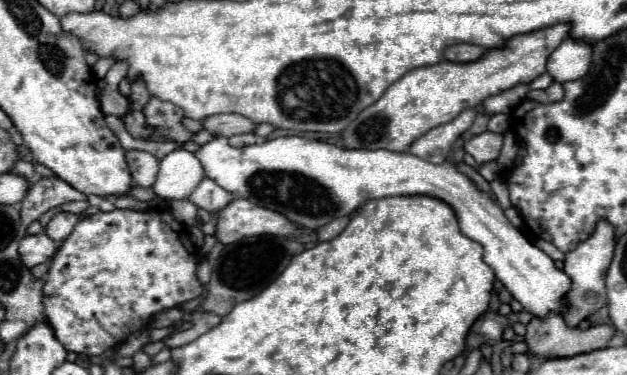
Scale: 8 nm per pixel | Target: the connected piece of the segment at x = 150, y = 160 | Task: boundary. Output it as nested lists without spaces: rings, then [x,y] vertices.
[[[126,151],[126,163],[138,187],[152,187],[158,175],[158,159],[146,151]]]

